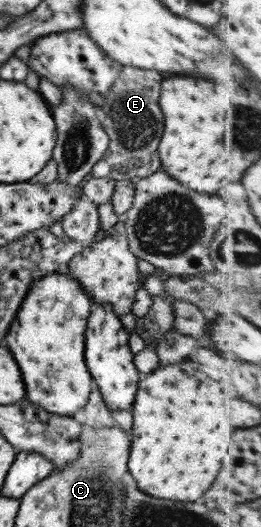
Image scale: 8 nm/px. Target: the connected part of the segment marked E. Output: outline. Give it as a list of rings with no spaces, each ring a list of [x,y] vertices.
[[[122,67],[111,84],[104,102],[98,107],[99,120],[108,137],[108,146],[91,168],[91,178],[111,178],[113,181],[144,178],[160,170],[157,144],[163,129],[163,114],[158,97],[161,77],[150,69]]]

